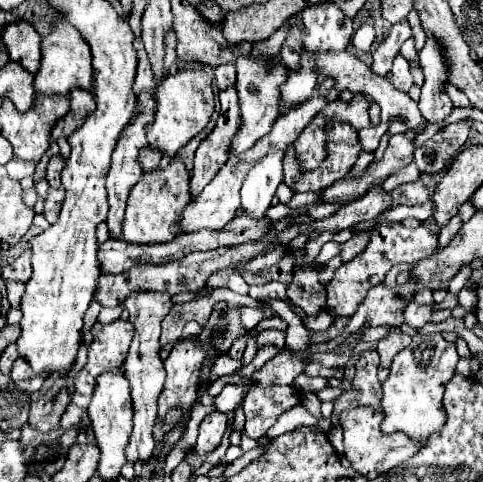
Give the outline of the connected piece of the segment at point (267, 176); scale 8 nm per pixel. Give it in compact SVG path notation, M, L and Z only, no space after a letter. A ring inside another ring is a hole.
M270 152L254 168L248 170L242 186L242 206L252 218L264 218L270 208L270 200L276 194L278 184L282 184L282 158L284 152Z

